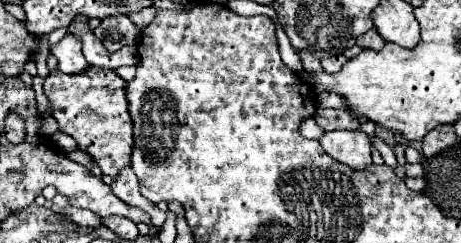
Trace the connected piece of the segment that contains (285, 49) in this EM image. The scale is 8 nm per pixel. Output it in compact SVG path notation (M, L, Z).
M278 23L276 26L276 36L279 46L279 51L283 62L294 72L301 73L304 71L301 59L297 55L296 50L291 45L289 38L284 32L282 26Z

